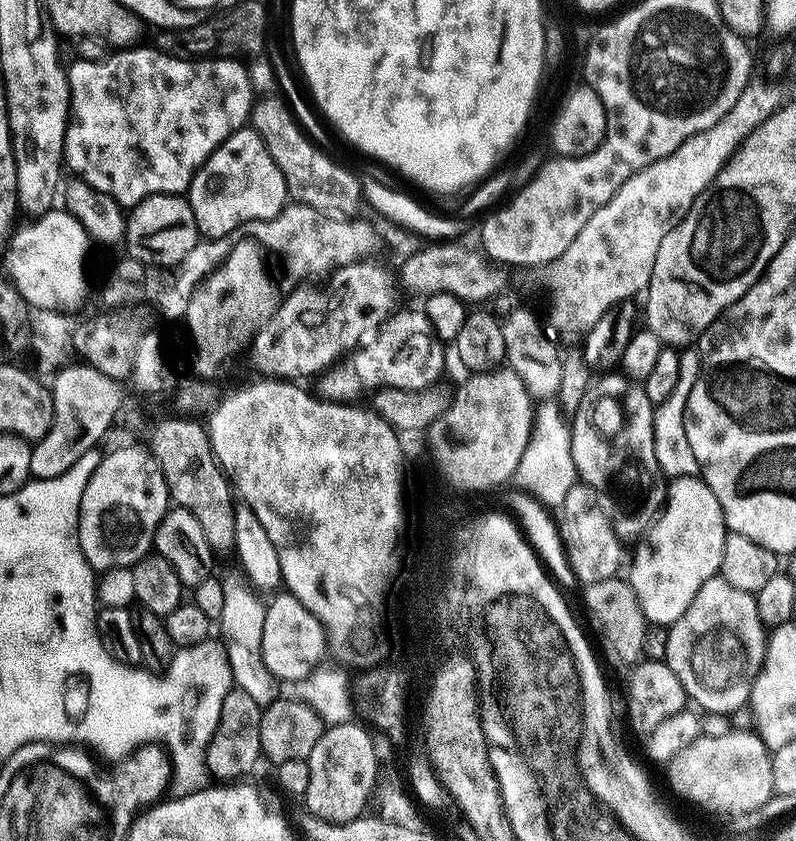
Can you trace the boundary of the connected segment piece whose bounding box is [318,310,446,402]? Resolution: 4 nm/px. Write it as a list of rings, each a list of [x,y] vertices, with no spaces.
[[[393,311],[375,336],[319,377],[319,395],[333,402],[350,402],[363,388],[397,388],[423,392],[433,387],[437,383],[435,380],[444,372],[444,348],[445,341],[436,335],[424,311]]]

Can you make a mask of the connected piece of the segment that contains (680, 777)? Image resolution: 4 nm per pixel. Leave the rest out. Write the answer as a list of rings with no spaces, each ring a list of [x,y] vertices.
[[[731,730],[728,734],[723,734],[722,737],[712,737],[710,735],[701,734],[696,741],[681,752],[672,752],[670,758],[672,761],[668,764],[668,784],[681,796],[684,800],[689,800],[692,804],[697,804],[700,808],[709,808],[710,813],[716,814],[720,810],[740,810],[749,814],[754,814],[758,808],[762,807],[771,796],[774,796],[774,774],[772,773],[772,752],[764,745],[762,738],[755,731],[738,732]]]

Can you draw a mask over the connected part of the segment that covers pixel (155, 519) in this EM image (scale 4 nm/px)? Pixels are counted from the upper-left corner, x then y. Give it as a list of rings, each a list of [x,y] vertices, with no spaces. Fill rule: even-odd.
[[[135,443],[125,444],[122,450],[105,451],[98,462],[98,470],[90,474],[86,490],[82,490],[80,503],[80,545],[86,562],[97,574],[107,574],[115,568],[131,568],[133,564],[153,551],[156,531],[170,507],[166,478],[147,447],[136,448]]]

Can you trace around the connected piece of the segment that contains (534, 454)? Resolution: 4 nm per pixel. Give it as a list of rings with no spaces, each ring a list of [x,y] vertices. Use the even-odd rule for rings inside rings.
[[[545,399],[543,404],[544,412],[535,413],[532,437],[522,454],[522,462],[518,462],[515,479],[520,480],[519,487],[523,491],[536,496],[549,509],[556,510],[577,484],[578,477],[572,457],[572,433],[566,417],[555,399]]]

